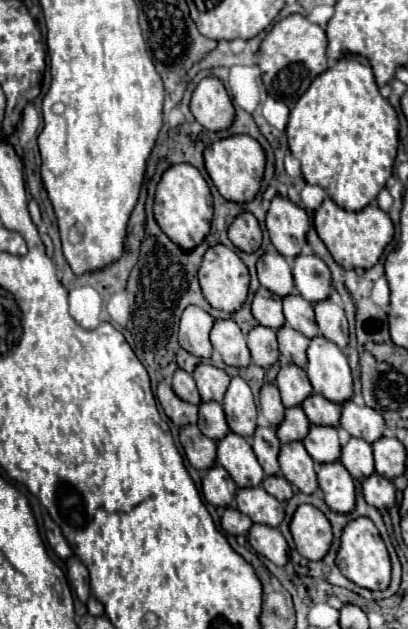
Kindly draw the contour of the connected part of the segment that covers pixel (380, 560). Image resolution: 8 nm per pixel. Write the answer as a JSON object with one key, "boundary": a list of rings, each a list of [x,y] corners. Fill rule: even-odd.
{"boundary":[[[359,517],[359,519],[353,519],[347,523],[347,527],[343,529],[343,535],[341,535],[341,549],[337,553],[337,567],[341,569],[341,573],[349,581],[353,581],[359,587],[365,587],[371,591],[385,591],[389,587],[391,559],[389,559],[385,543],[383,543],[383,539],[371,519]]]}

